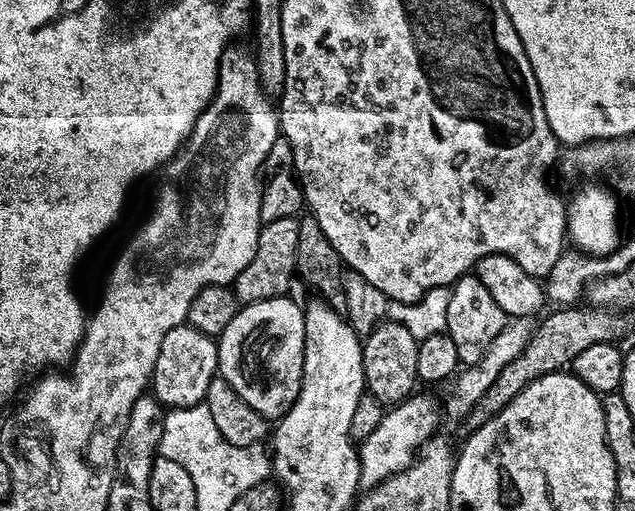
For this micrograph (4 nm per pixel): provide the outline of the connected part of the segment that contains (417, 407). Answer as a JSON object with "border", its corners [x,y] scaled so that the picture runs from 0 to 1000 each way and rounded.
{"border":[[[647,771],[633,789],[619,793],[603,812],[598,834],[592,834],[592,841],[586,841],[586,849],[580,849],[580,857],[569,863],[564,877],[564,902],[567,904],[567,928],[570,930],[564,943],[565,957],[586,957],[598,943],[614,935],[617,928],[630,928],[630,920],[636,920],[641,912],[652,906],[661,879],[669,871],[672,861],[685,851],[687,840],[683,836],[690,830],[690,806],[693,814],[691,785],[688,791],[677,775],[658,773]]]}

